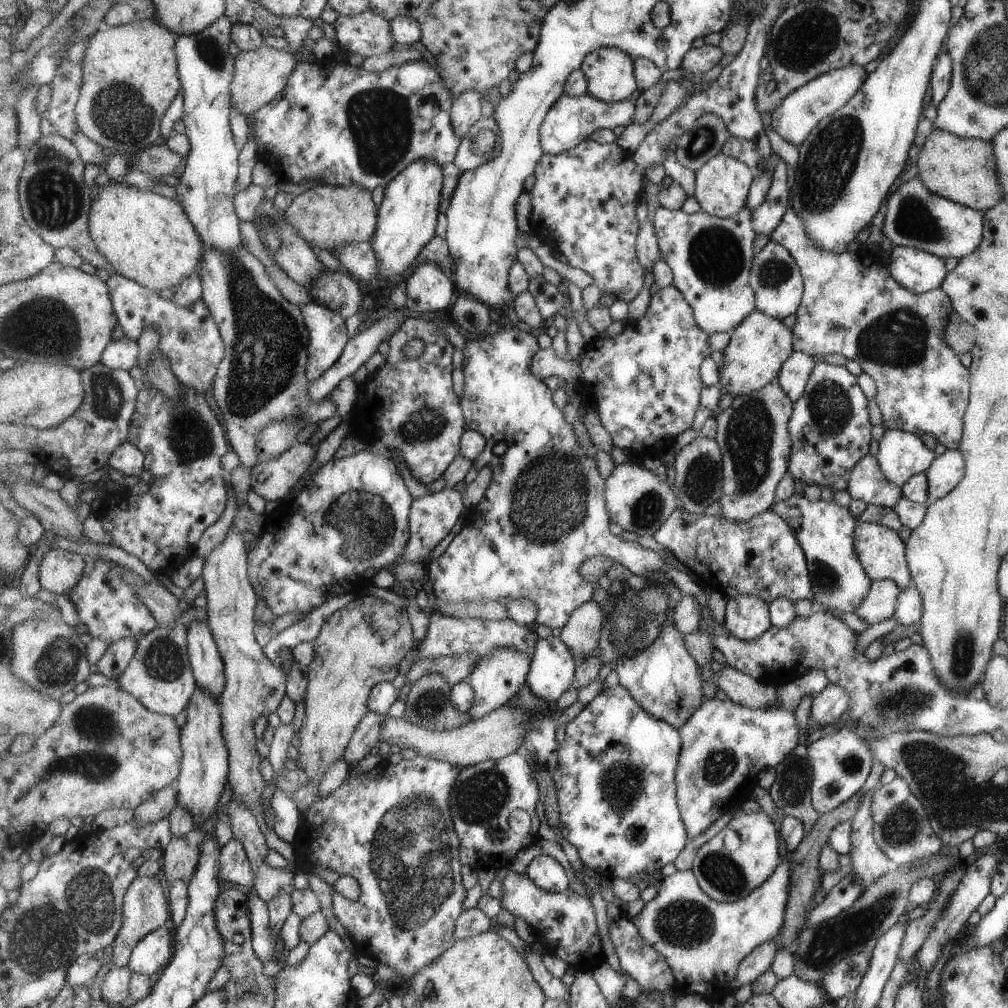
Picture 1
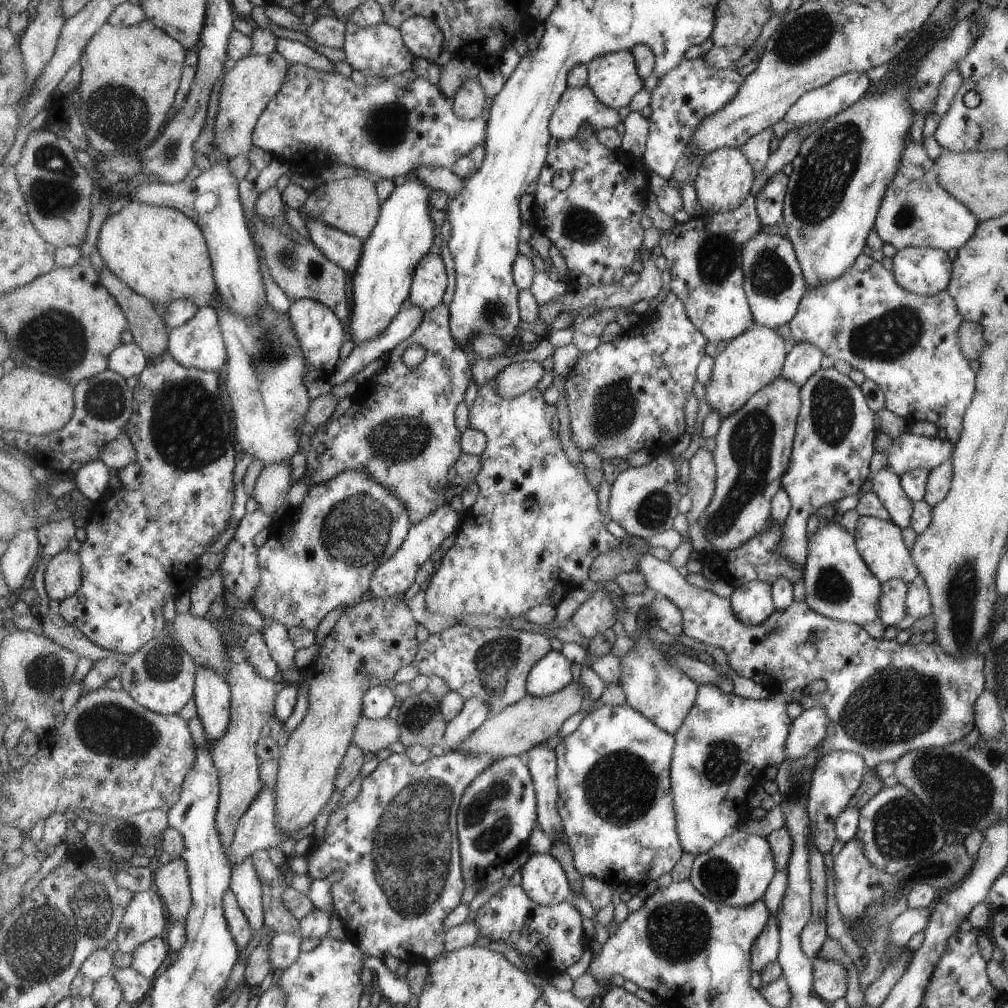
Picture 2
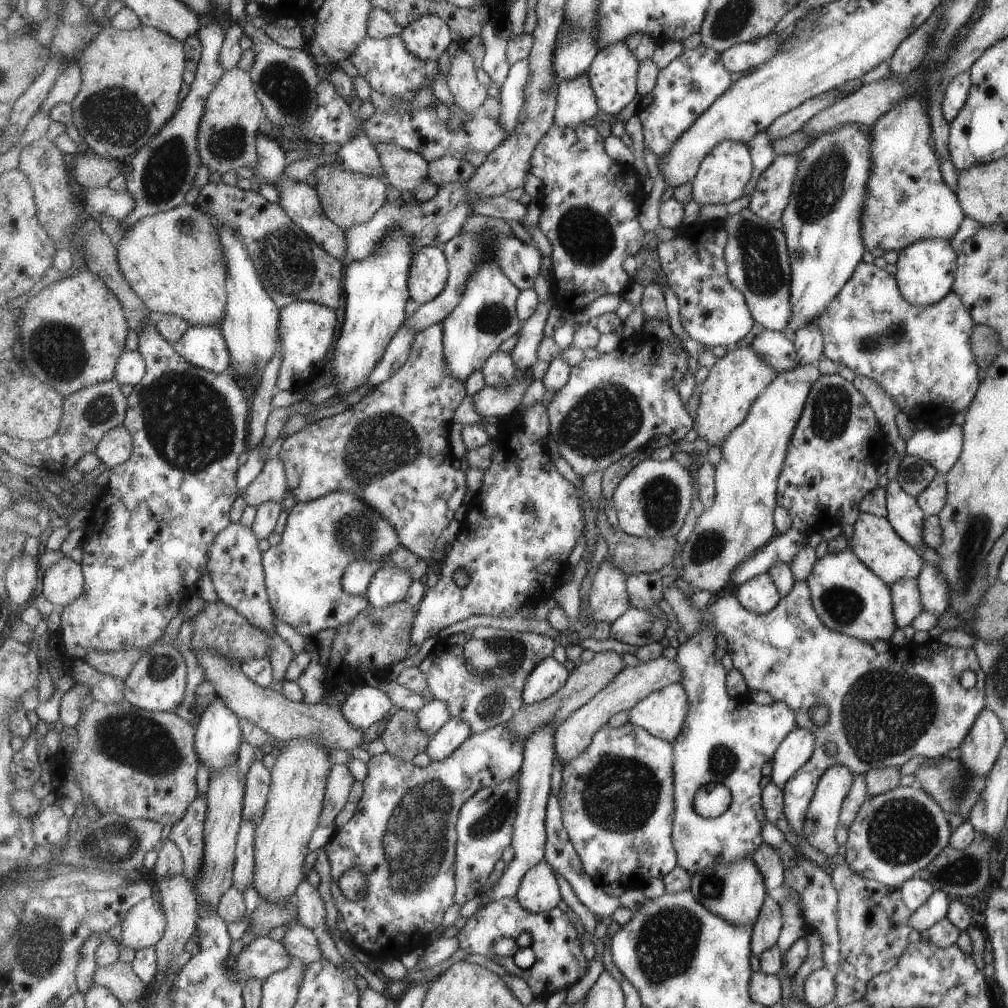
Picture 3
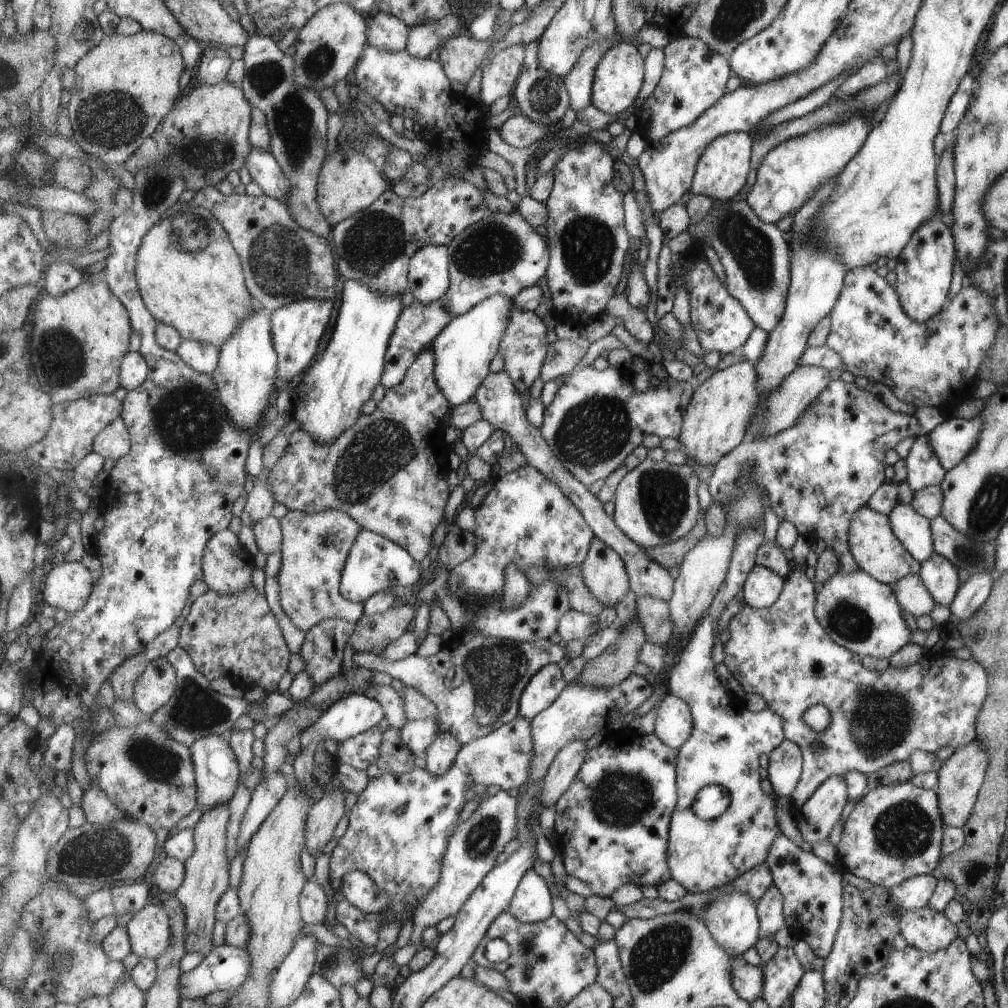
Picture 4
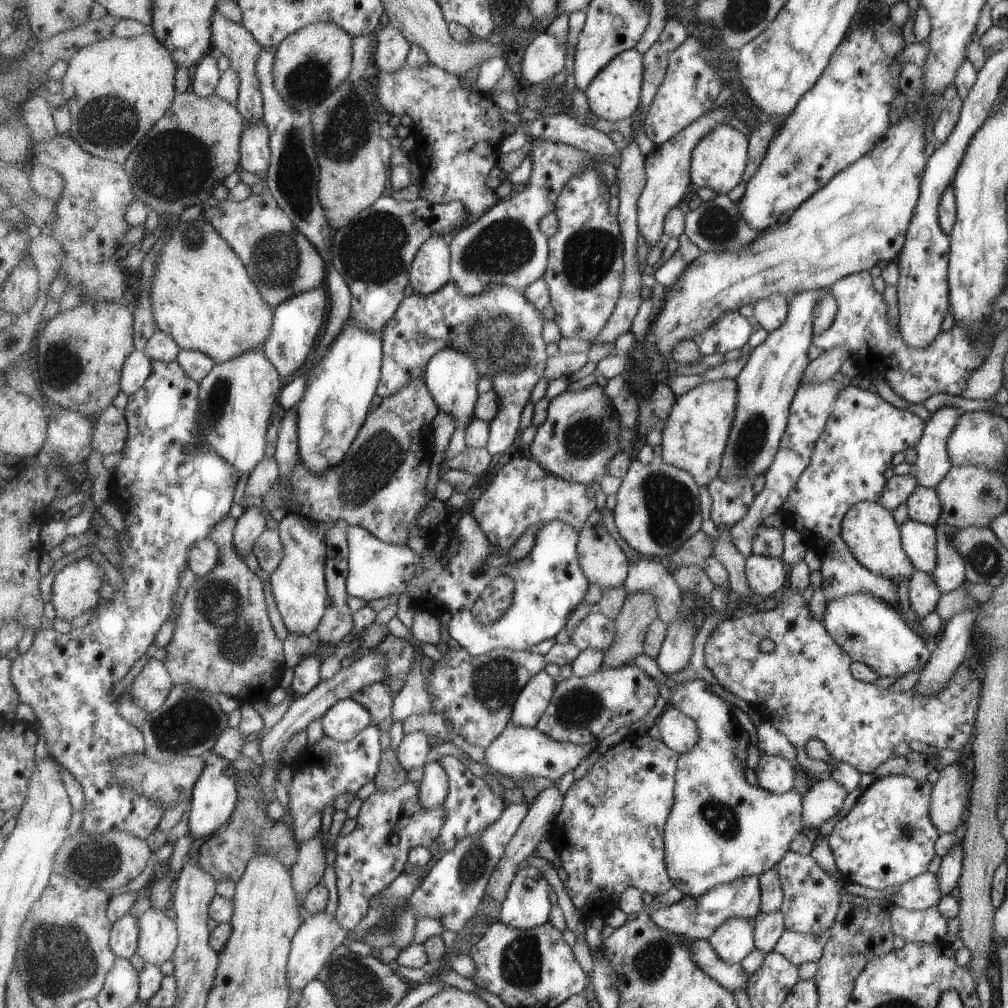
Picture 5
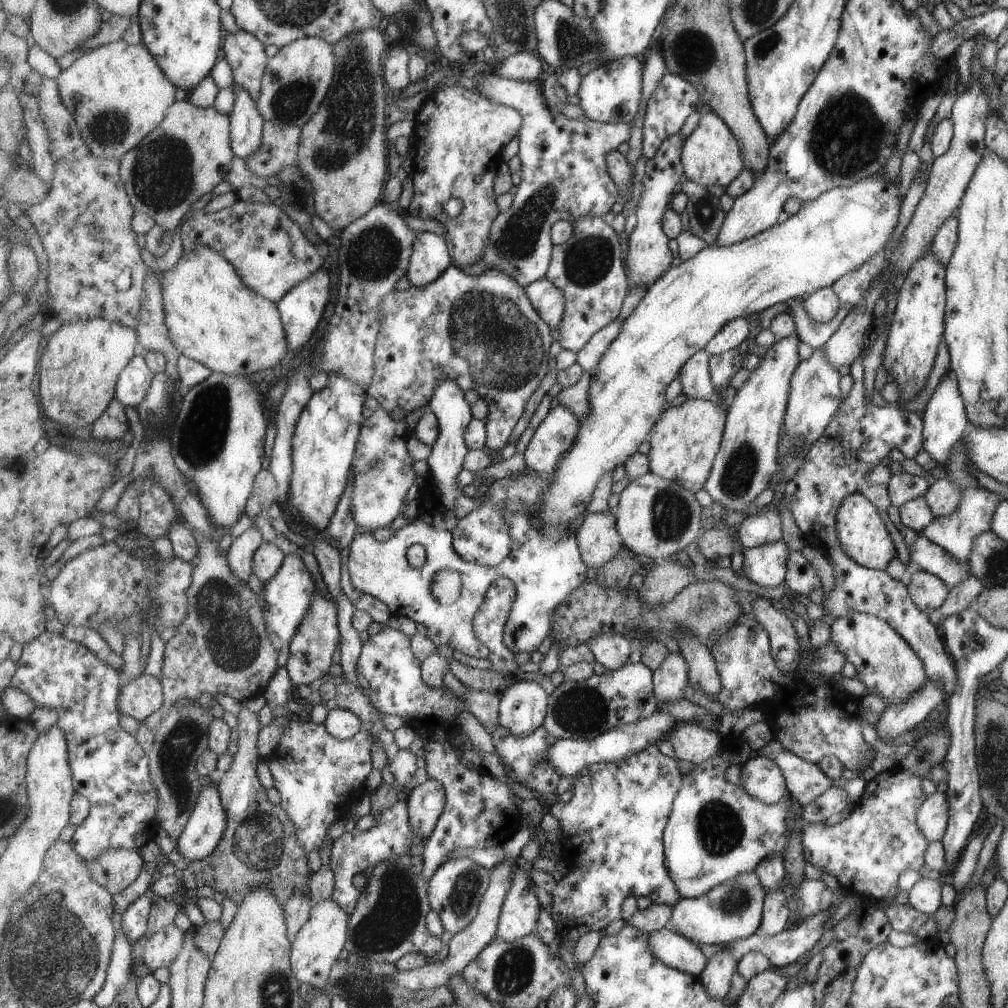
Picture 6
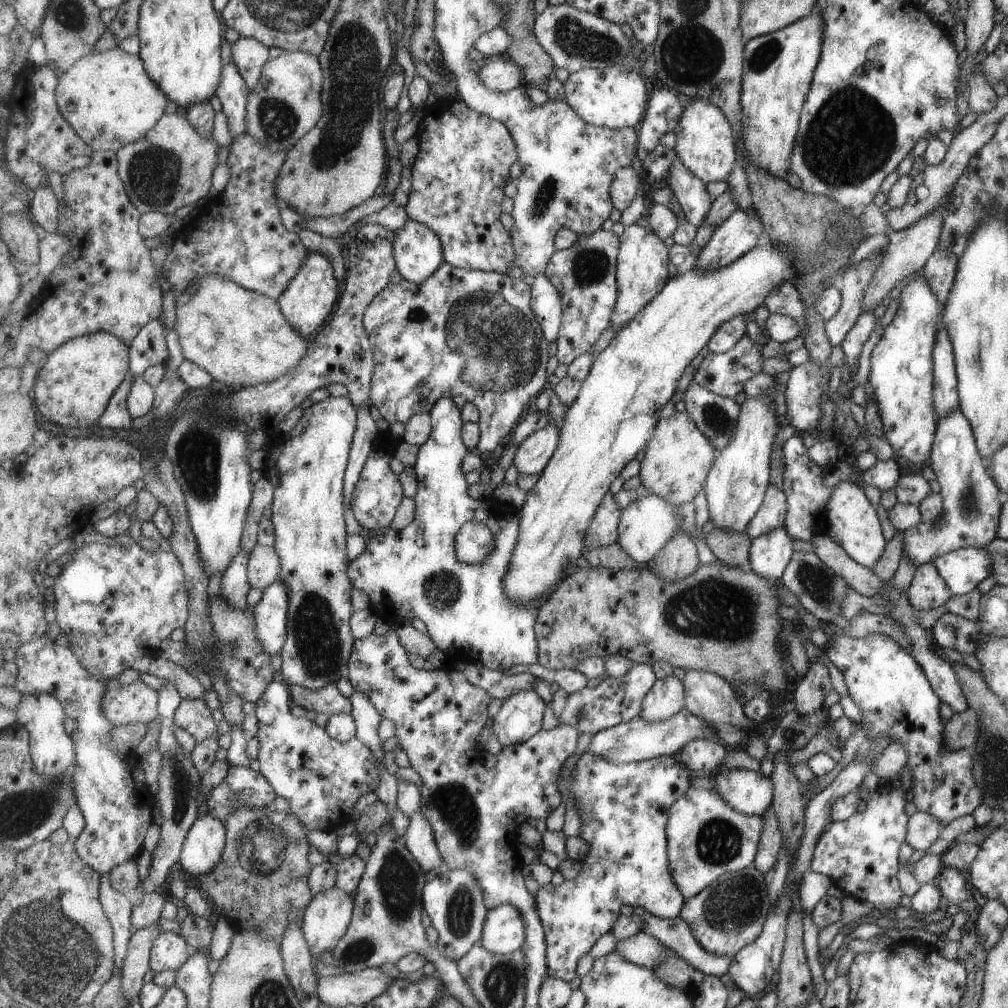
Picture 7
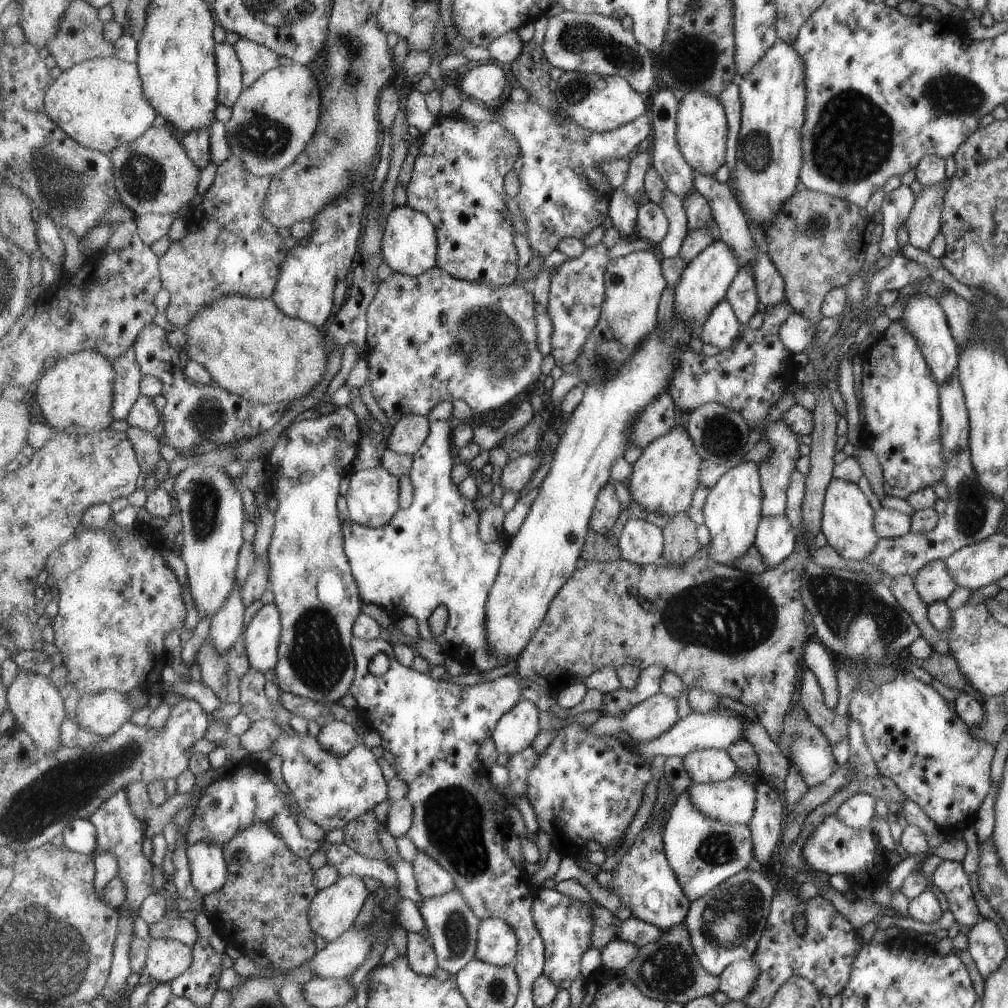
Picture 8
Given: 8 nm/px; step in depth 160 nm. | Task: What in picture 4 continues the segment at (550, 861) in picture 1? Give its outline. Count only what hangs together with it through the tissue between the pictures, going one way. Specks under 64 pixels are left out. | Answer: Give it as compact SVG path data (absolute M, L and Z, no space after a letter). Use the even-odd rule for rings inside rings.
M531 867L521 879L509 912L524 923L538 923L551 918L553 895L546 876Z

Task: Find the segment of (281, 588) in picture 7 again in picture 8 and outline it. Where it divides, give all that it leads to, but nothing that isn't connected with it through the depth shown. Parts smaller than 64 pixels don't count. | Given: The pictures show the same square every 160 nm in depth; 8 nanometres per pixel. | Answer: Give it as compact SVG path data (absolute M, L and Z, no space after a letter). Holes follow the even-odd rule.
M274 601L259 605L259 613L245 630L247 654L252 668L263 673L276 669L282 634L283 614L279 606Z

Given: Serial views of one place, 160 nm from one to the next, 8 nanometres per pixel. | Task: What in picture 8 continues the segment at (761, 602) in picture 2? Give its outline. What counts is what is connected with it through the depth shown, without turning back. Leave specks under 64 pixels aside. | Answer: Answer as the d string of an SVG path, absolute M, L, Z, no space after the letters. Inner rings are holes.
M785 515L763 518L758 529L755 545L759 548L767 566L775 568L794 552L795 530Z

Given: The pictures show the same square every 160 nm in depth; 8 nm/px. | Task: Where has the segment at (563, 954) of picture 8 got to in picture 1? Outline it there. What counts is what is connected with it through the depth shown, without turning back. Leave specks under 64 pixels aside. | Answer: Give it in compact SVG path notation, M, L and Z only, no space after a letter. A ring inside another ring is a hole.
M625 686L603 689L593 702L590 702L581 712L571 720L566 729L566 738L557 750L557 768L554 770L554 779L558 790L558 803L560 806L560 819L564 826L564 838L578 851L583 864L594 869L607 878L618 877L629 880L630 876L638 873L651 874L667 866L681 854L689 842L686 824L683 822L682 812L678 805L678 790L676 785L676 772L679 757L682 751L682 734L680 729L672 724L655 718L650 712L639 704L638 700Z

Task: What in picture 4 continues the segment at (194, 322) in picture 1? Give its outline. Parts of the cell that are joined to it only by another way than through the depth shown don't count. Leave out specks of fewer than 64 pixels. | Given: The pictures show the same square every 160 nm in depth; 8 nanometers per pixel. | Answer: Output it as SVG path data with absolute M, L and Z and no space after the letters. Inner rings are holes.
M185 339L177 352L191 368L200 373L213 373L218 367L220 348L215 345Z

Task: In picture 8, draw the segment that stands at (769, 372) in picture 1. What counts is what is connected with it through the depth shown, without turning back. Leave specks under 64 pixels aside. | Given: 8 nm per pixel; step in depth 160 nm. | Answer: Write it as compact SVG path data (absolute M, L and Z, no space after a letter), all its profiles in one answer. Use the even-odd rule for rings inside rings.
M677 424L671 432L655 438L633 466L630 477L630 493L632 500L655 514L675 517L686 513L693 502L693 496L699 488L699 471L706 463L697 451L697 444L691 438L689 430Z

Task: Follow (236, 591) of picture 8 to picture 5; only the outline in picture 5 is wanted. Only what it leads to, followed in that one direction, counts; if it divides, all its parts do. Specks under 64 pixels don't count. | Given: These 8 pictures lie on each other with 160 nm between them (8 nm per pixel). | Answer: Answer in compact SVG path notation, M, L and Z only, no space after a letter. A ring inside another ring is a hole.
M264 507L249 508L237 519L234 534L236 550L242 555L254 553L259 536L267 529L267 518L263 514Z

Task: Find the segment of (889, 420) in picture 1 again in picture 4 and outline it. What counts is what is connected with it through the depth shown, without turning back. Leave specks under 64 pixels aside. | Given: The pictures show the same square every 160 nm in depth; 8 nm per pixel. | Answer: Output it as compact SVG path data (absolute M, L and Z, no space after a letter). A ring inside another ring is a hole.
M869 265L848 270L842 280L838 300L828 314L830 316L829 334L824 344L841 357L840 368L855 377L881 383L890 388L901 402L920 406L931 406L942 412L942 406L953 407L967 399L972 392L975 374L994 342L999 322L996 319L990 296L973 285L963 284L953 296L945 310L940 310L925 322L918 323L909 318L895 292L883 278L877 276Z

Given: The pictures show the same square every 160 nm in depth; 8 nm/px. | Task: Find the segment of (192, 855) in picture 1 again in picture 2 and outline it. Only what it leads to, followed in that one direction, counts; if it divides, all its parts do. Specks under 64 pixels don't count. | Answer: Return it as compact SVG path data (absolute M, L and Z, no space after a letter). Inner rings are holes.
M183 858L173 859L160 865L154 875L158 892L169 910L170 922L179 921L186 926L194 906L187 861Z

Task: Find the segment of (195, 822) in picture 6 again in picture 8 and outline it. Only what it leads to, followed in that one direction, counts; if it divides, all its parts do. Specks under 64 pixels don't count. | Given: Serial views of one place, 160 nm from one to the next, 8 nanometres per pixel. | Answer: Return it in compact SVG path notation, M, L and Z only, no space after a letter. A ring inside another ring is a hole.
M197 842L188 846L192 880L199 896L204 898L221 890L228 878L224 849L213 842Z

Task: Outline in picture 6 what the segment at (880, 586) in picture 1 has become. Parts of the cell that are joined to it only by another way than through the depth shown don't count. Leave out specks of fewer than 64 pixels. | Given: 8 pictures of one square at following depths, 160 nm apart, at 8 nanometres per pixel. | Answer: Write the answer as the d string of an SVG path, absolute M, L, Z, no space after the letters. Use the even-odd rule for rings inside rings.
M918 568L911 574L907 590L910 590L914 606L923 614L929 614L946 601L948 587L937 576Z

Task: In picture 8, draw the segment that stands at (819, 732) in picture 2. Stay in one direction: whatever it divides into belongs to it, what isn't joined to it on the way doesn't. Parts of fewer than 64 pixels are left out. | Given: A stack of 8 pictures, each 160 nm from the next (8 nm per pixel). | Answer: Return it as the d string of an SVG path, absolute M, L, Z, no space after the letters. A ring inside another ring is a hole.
M736 775L721 782L693 784L688 790L693 806L711 816L711 820L750 824L757 810L757 782L753 784Z

